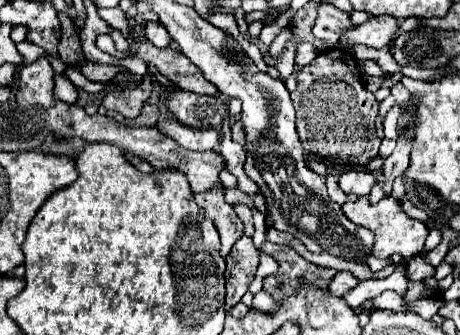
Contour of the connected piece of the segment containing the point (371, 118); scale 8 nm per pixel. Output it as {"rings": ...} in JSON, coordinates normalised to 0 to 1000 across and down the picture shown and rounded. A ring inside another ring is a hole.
{"rings":[[[722,146],[696,158],[674,194],[657,200],[635,301],[643,325],[643,391],[670,463],[765,499],[791,499],[804,475],[822,469],[826,409],[817,403],[817,349],[826,307],[791,266],[761,158]]]}

